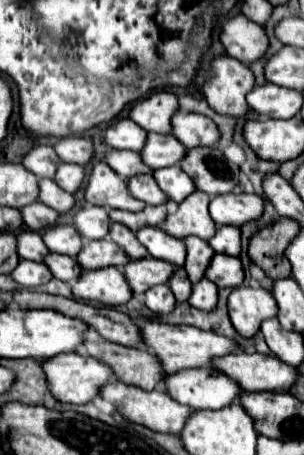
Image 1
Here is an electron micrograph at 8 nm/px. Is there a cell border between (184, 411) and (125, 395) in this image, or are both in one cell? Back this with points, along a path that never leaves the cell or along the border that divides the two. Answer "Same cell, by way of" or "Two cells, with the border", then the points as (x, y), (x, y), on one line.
Same cell, by way of (153, 409)

